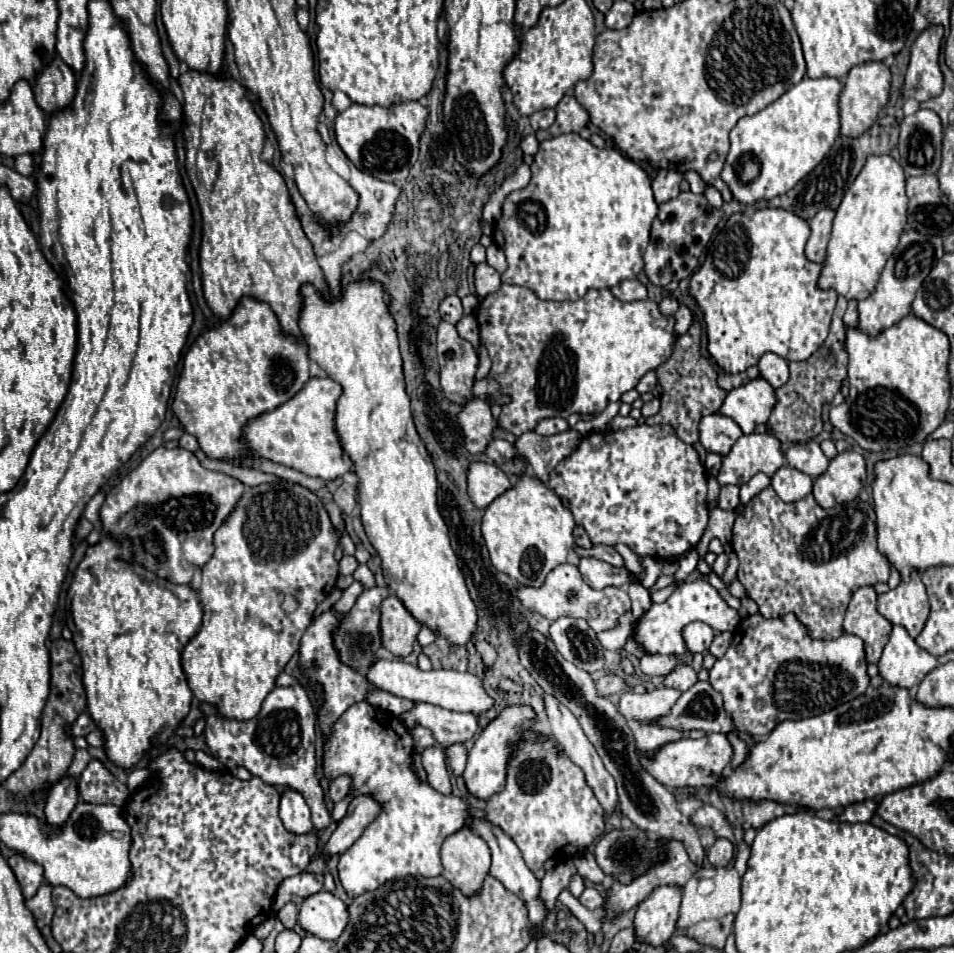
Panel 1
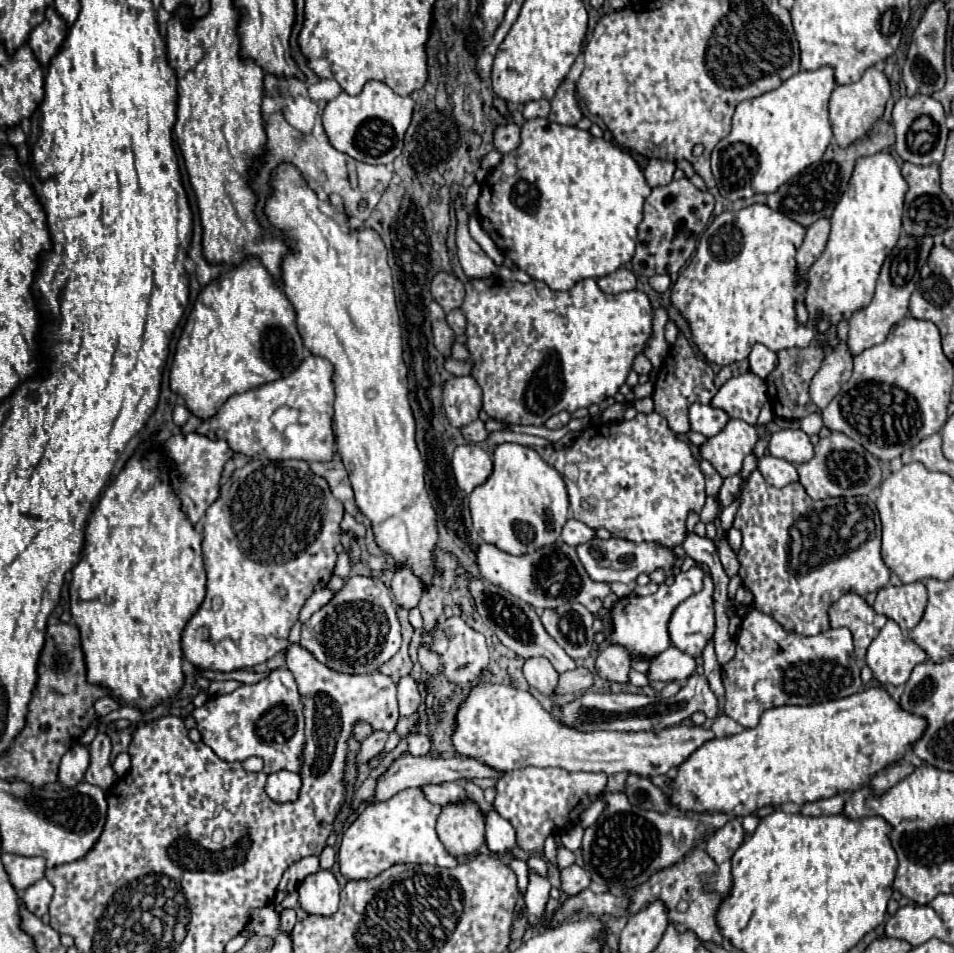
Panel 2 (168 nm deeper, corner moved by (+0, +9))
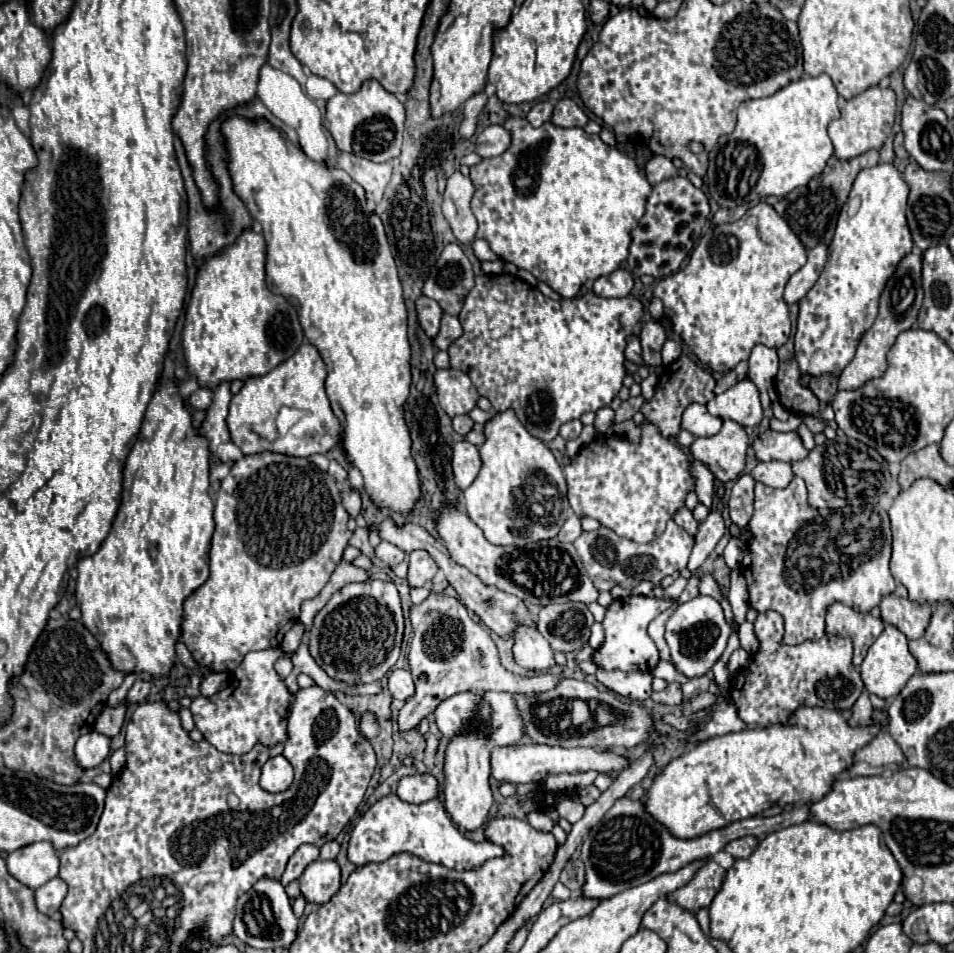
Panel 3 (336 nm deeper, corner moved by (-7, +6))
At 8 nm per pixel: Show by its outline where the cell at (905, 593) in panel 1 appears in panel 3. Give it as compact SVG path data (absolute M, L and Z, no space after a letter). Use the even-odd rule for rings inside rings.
M894 593L882 597L880 609L882 621L898 627L908 639L922 637L932 615L930 603L912 603L910 599L896 597Z

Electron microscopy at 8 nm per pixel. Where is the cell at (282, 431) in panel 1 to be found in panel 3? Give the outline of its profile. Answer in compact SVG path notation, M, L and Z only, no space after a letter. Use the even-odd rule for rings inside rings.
M302 345L288 361L272 369L264 377L252 377L244 383L238 395L230 401L230 413L228 413L228 431L234 441L234 445L240 447L244 455L256 455L262 451L272 451L292 457L309 457L314 453L327 453L338 443L340 437L340 421L332 413L330 399L324 391L324 379L328 371L324 367L324 361L316 347ZM280 407L298 407L306 411L304 417L300 417L290 431L284 437L278 437L276 433L276 415L280 413Z

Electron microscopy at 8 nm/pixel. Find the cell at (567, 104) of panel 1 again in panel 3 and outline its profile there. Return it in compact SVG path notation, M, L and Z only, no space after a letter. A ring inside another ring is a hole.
M564 97L554 107L552 123L558 127L586 127L588 117L570 97Z

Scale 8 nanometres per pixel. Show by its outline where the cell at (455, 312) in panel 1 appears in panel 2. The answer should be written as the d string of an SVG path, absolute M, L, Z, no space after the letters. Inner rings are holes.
M437 272L431 280L431 294L433 300L439 302L445 312L451 312L461 306L465 298L465 288L457 276L447 272Z

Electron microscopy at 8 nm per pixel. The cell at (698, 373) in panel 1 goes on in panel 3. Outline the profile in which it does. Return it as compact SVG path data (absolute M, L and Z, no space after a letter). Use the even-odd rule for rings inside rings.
M680 355L676 361L672 361L668 367L664 367L652 401L644 403L640 411L644 413L644 417L648 421L658 425L658 429L664 437L676 437L680 433L680 419L684 413L684 407L688 407L688 403L694 403L694 401L708 403L714 397L714 385L716 385L716 379L712 377L710 371L702 369L688 355Z

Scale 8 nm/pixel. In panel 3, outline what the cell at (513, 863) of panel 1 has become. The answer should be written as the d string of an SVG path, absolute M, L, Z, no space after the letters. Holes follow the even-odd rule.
M426 773L426 775L412 775L400 779L396 793L406 803L426 803L438 797L438 789L440 789L438 779Z

